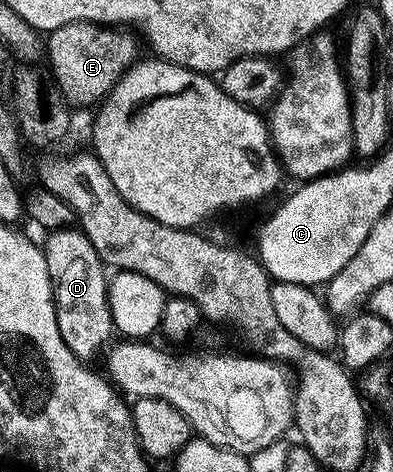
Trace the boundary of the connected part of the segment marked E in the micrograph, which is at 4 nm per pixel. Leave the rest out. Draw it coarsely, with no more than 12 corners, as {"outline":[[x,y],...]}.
{"outline":[[96,22],[48,33],[62,101],[100,103],[136,62],[136,35]]}

